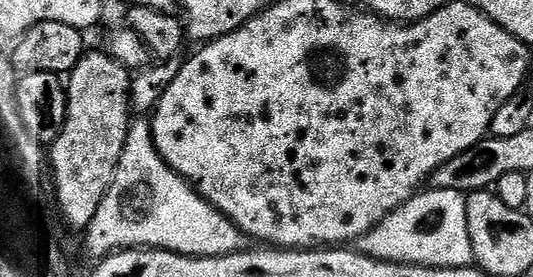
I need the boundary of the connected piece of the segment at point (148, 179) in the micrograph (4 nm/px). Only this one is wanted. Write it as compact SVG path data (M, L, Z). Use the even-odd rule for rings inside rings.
M133 120L129 123L127 144L123 144L123 156L119 156L119 164L115 168L115 176L103 196L103 204L99 204L97 218L83 231L85 250L100 260L108 254L116 254L118 250L166 250L192 258L218 258L228 254L238 254L246 249L245 234L223 212L219 212L202 194L197 193L185 179L166 164L163 156L153 146L153 128L148 121ZM105 218L125 218L125 238L121 238L121 226L117 222L108 222Z

